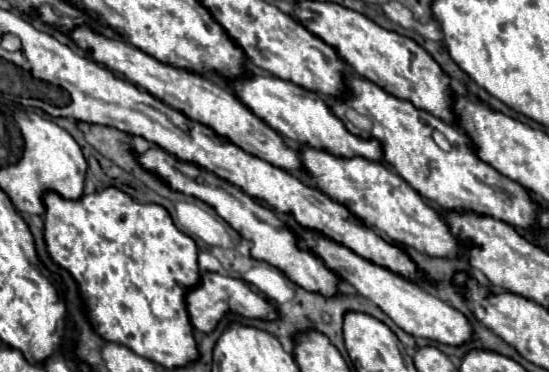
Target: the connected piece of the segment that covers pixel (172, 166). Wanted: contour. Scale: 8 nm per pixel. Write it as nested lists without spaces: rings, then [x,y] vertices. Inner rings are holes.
[[[147,150],[145,154],[137,156],[139,164],[151,172],[155,172],[163,182],[167,182],[173,190],[179,190],[183,194],[195,196],[203,202],[207,202],[209,206],[215,208],[215,212],[227,220],[243,238],[253,242],[251,248],[251,256],[257,260],[263,260],[275,268],[279,268],[281,272],[285,272],[285,276],[289,276],[297,286],[311,290],[311,292],[319,292],[325,296],[333,296],[339,288],[339,278],[311,252],[303,252],[297,248],[297,238],[293,236],[291,228],[285,224],[285,220],[281,216],[277,216],[271,208],[259,204],[255,198],[251,198],[249,194],[245,194],[243,190],[239,190],[237,186],[229,184],[223,178],[217,178],[215,174],[197,168],[195,164],[187,164],[187,162],[179,162],[177,158],[173,158],[169,152],[163,150]]]

